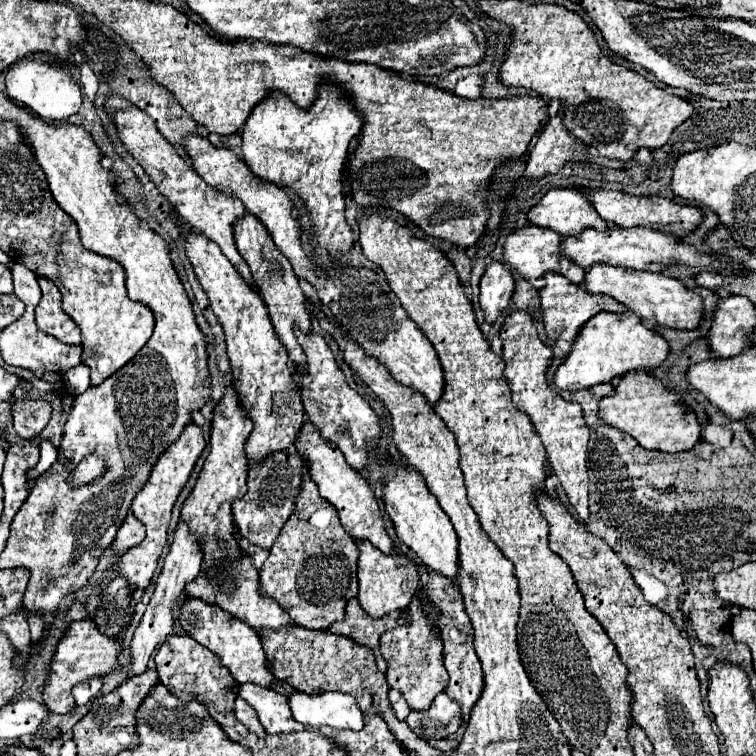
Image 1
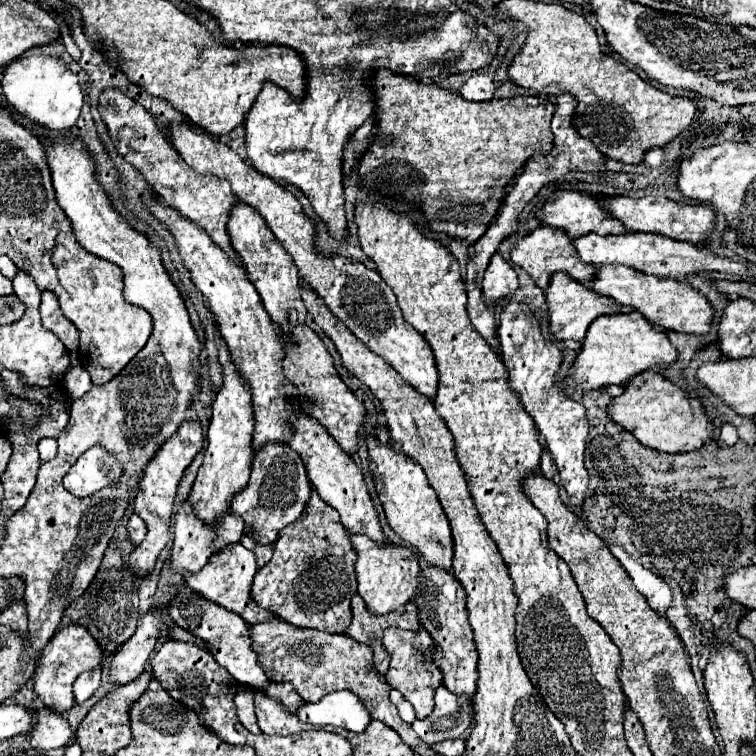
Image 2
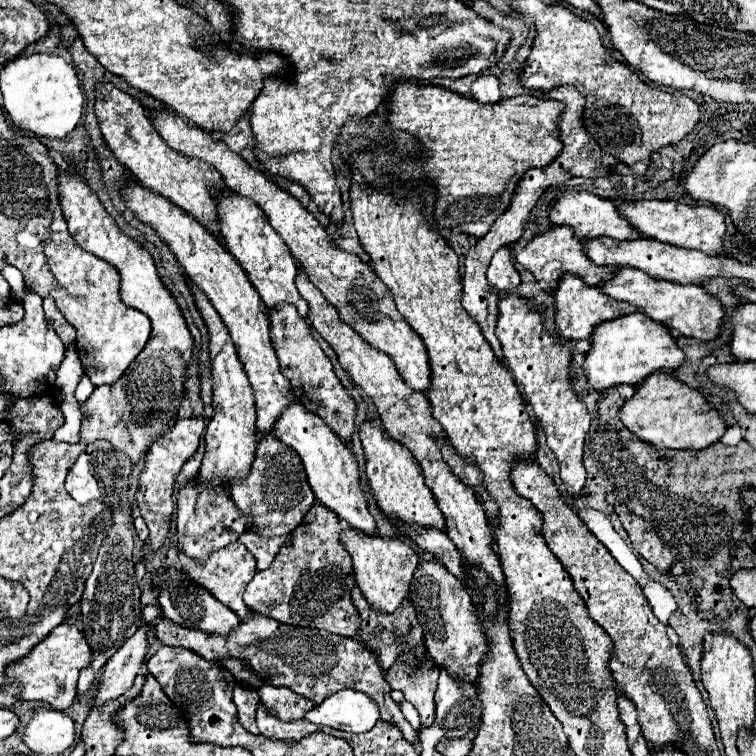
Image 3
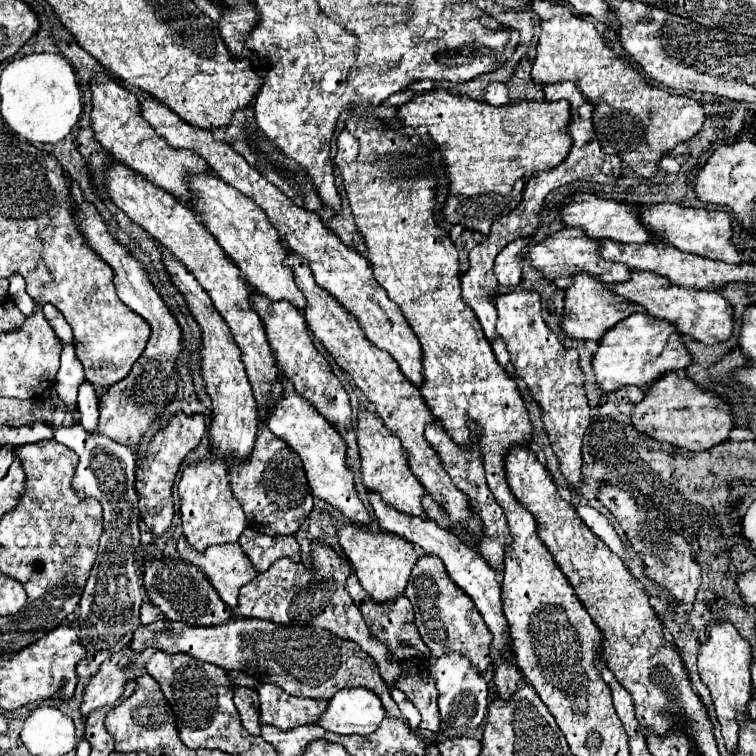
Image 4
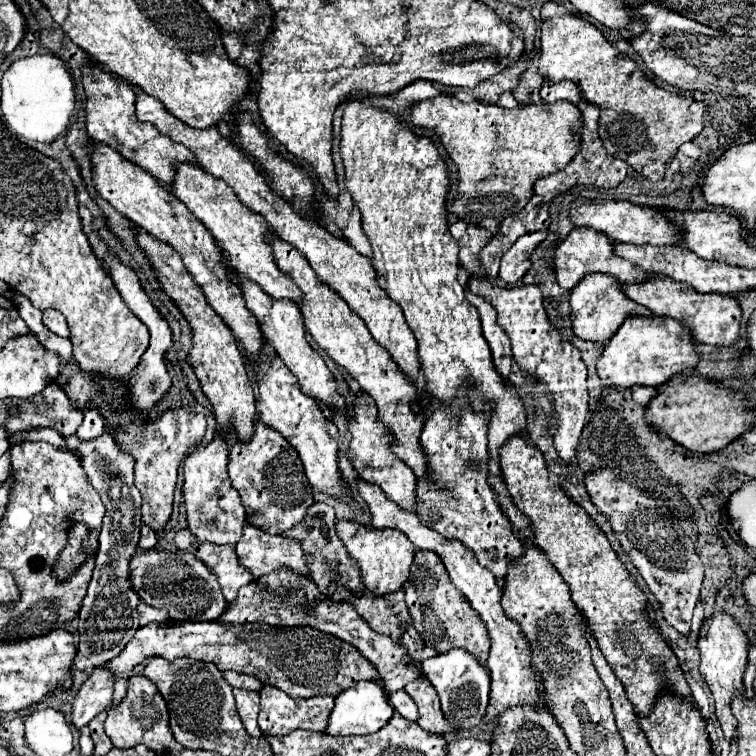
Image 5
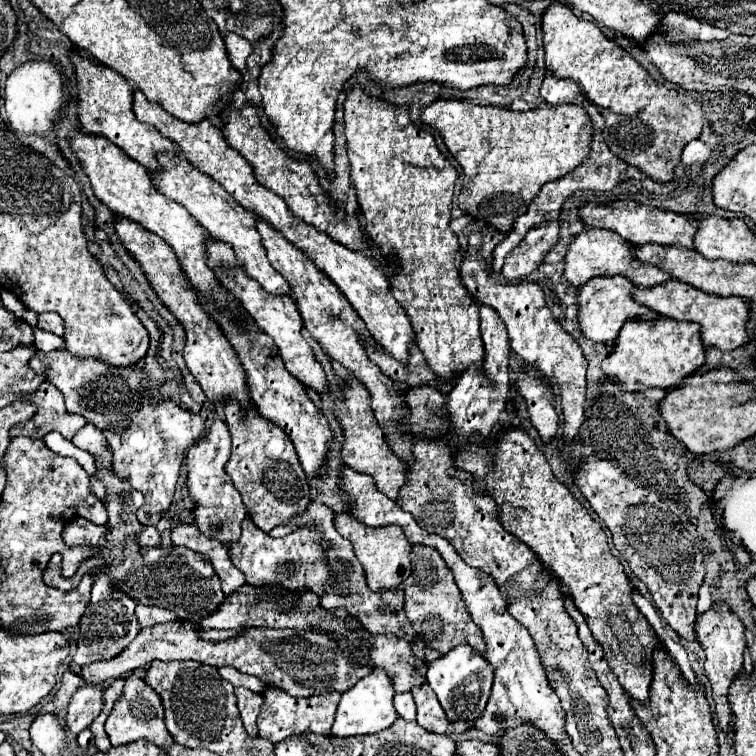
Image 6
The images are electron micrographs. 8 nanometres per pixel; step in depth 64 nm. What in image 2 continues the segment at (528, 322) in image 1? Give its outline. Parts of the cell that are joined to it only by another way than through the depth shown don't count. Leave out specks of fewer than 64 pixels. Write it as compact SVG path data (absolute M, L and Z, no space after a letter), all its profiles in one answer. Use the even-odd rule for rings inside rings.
M518 302L506 304L498 326L498 340L502 346L502 362L508 370L510 388L518 394L522 408L532 416L538 432L544 436L546 448L554 464L558 466L558 474L562 486L568 492L570 504L582 508L588 488L588 472L584 468L588 420L584 414L586 408L566 398L554 382L554 374L558 372L558 366L562 362L562 352L554 342L546 340L540 334L540 324L534 318L534 314Z

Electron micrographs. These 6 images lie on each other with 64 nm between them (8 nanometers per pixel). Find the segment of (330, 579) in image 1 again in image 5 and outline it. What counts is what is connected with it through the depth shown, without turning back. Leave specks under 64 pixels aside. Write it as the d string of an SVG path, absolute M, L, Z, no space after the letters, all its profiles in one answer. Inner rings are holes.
M276 568L274 572L252 580L248 586L242 586L238 590L238 598L228 606L228 612L224 612L220 622L226 622L226 624L266 622L270 626L312 626L312 628L318 628L322 632L334 634L340 640L356 646L378 668L380 678L384 680L388 692L402 690L410 680L414 680L416 676L422 674L420 664L416 664L412 658L408 658L404 648L400 648L386 636L376 634L368 624L364 624L364 618L356 612L352 602L332 600L332 594L338 588L338 582L340 582L340 574L334 574L334 578L328 586L328 594L320 594L316 584L312 584L312 580L308 580L308 576L294 572L290 568Z

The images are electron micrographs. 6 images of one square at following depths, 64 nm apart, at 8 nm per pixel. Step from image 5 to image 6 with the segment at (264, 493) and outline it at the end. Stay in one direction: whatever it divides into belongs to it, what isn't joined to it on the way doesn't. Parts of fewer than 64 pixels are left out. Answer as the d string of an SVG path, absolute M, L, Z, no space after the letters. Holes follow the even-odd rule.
M236 400L226 402L224 412L232 434L232 454L226 462L226 472L230 474L236 490L242 494L250 520L260 530L270 532L272 528L298 518L310 504L310 494L306 474L292 442L286 438L286 432L276 428L276 424L268 424L256 408L250 408L248 412L240 410Z

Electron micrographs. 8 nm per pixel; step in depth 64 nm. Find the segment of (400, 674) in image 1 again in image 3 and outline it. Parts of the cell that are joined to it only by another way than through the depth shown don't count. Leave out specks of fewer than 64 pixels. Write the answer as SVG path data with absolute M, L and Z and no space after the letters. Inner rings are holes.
M424 642L414 648L406 648L386 672L386 682L404 694L420 714L422 724L434 720L434 692L436 692L438 668L428 656Z

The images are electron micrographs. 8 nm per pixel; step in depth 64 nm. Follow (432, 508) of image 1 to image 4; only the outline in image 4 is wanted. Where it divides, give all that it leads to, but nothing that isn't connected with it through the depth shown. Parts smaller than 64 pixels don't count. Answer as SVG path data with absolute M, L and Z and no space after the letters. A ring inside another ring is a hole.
M364 410L358 416L358 450L360 450L360 462L362 462L362 468L360 468L362 482L368 490L380 494L382 502L396 508L402 514L430 520L426 510L422 508L422 498L426 496L426 488L422 488L422 482L416 480L414 472L410 470L408 454L402 448L400 440L384 428L380 416L374 410Z

